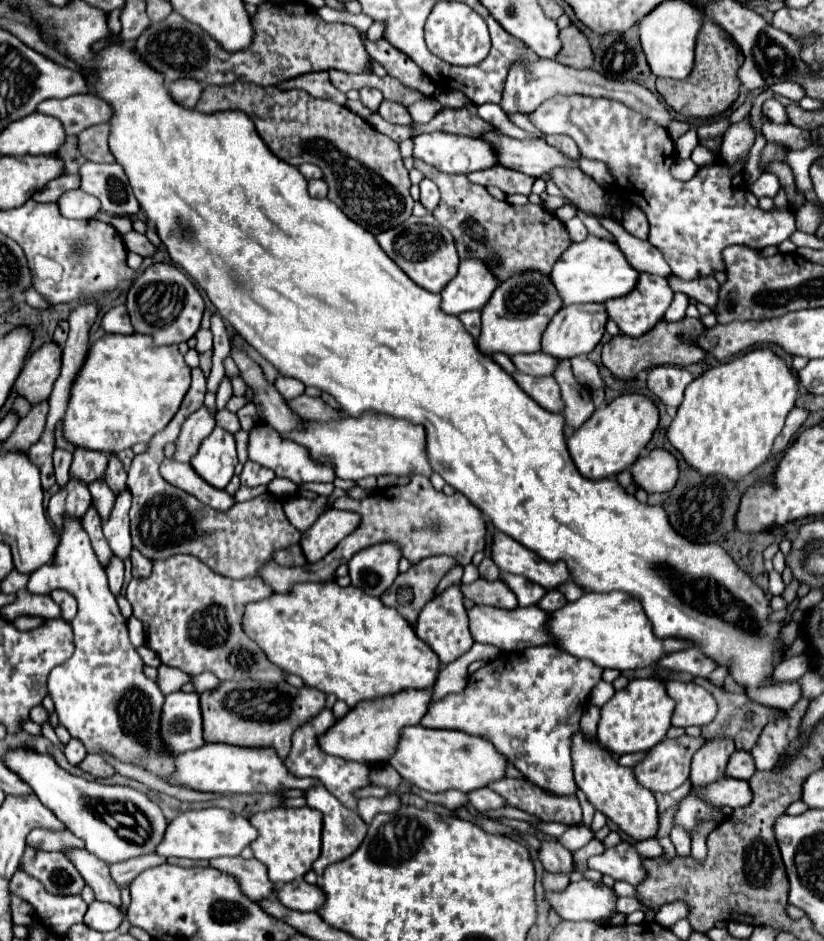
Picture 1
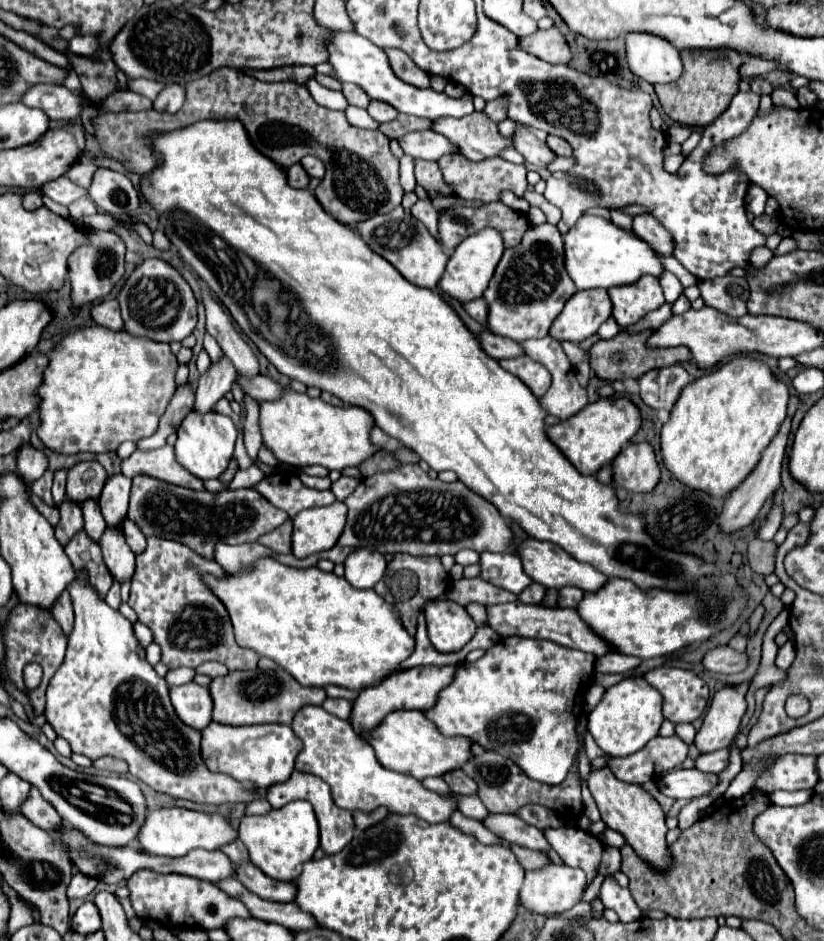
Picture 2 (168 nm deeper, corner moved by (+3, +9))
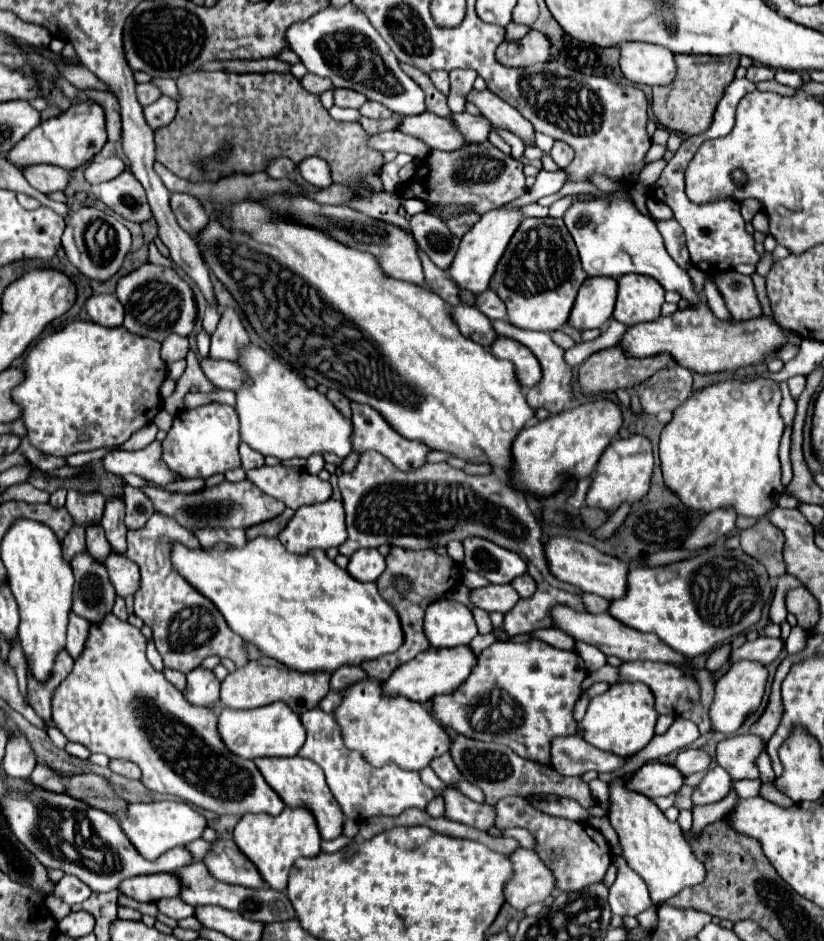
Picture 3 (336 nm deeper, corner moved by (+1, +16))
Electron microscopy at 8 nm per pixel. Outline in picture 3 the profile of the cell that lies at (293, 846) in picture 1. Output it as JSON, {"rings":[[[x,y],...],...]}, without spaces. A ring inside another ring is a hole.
{"rings":[[[286,808],[278,816],[246,814],[234,828],[234,842],[240,852],[254,862],[262,880],[278,892],[286,888],[288,870],[296,858],[320,854],[320,832],[316,828],[314,816],[306,808]]]}

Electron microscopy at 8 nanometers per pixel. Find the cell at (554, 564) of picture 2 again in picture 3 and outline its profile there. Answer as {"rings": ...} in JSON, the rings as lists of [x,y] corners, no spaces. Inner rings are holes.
{"rings":[[[556,536],[546,546],[546,560],[548,560],[548,566],[550,566],[552,574],[558,580],[568,582],[568,584],[574,584],[574,586],[582,588],[584,592],[602,596],[608,602],[620,600],[622,596],[626,596],[628,564],[622,562],[620,558],[616,558],[616,556],[608,556],[608,554],[596,550],[590,544],[578,542],[578,540],[568,538],[568,536]]]}

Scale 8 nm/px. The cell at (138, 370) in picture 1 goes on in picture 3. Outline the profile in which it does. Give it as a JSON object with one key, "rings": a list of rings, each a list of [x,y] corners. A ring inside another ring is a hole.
{"rings":[[[90,320],[70,322],[66,328],[42,338],[24,360],[24,380],[12,390],[12,400],[22,408],[22,422],[34,448],[52,456],[70,456],[96,448],[118,448],[136,430],[154,420],[162,408],[160,386],[166,364],[160,358],[160,342],[130,334],[124,326],[104,328]]]}

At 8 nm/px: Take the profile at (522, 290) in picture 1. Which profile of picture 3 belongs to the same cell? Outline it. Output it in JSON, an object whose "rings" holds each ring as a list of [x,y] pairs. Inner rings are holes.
{"rings":[[[524,218],[492,276],[496,294],[508,308],[508,322],[524,330],[560,330],[570,316],[578,288],[586,280],[576,244],[560,218]]]}

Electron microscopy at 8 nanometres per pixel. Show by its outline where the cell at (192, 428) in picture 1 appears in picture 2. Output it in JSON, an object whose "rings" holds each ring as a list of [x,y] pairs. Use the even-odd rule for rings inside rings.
{"rings":[[[222,357],[220,363],[212,363],[210,371],[202,375],[198,381],[194,411],[210,413],[214,405],[230,391],[234,379],[236,379],[236,369],[232,367],[232,363],[228,363],[226,357]]]}

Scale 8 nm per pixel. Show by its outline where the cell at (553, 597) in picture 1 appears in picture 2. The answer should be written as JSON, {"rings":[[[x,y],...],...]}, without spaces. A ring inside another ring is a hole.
{"rings":[[[532,583],[532,585],[524,591],[524,595],[520,595],[518,599],[520,599],[522,603],[542,603],[544,597],[546,597],[546,587],[540,587],[540,583]]]}

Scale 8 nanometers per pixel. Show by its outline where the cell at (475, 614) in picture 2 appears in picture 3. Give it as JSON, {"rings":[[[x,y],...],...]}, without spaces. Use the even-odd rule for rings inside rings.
{"rings":[[[474,608],[472,614],[474,614],[474,620],[476,620],[476,626],[478,626],[478,632],[480,632],[480,634],[492,632],[492,624],[490,624],[490,618],[488,618],[488,612],[486,612],[486,610]]]}

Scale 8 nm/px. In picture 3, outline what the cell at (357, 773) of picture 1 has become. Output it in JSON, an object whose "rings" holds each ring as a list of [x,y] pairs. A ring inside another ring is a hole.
{"rings":[[[312,708],[300,714],[300,720],[306,728],[306,742],[298,756],[316,762],[324,770],[326,782],[346,818],[358,820],[372,816],[398,816],[408,808],[426,808],[426,804],[434,798],[434,790],[420,780],[418,772],[402,770],[398,764],[384,764],[382,768],[374,768],[364,760],[362,754],[350,752],[342,742],[340,728],[334,724],[336,720],[332,714],[326,714],[320,708]]]}

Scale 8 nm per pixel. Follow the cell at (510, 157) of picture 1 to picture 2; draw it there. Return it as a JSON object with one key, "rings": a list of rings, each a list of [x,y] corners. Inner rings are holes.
{"rings":[[[478,111],[464,119],[436,119],[432,129],[448,137],[460,149],[460,153],[472,161],[498,157],[504,149],[514,147],[514,137],[502,137],[498,123],[492,123],[492,119]]]}

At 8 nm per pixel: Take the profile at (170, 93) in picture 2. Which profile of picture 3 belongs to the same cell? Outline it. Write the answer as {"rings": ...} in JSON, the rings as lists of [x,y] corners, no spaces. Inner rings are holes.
{"rings":[[[162,96],[160,100],[156,100],[154,104],[144,108],[144,118],[146,118],[146,122],[150,124],[152,130],[158,130],[158,128],[172,122],[172,118],[176,116],[176,106],[178,104],[172,98]]]}

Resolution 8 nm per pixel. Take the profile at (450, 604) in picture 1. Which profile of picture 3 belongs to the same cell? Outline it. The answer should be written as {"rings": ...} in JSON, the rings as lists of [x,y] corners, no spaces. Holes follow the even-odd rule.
{"rings":[[[438,600],[428,606],[424,616],[424,632],[434,648],[468,644],[478,634],[472,612],[454,600]]]}

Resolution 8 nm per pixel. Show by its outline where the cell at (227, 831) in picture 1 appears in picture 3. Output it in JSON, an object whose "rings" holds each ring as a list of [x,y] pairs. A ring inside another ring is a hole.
{"rings":[[[136,802],[128,804],[126,812],[118,812],[118,820],[122,830],[126,832],[126,838],[130,844],[134,844],[136,852],[144,856],[146,860],[156,860],[160,854],[164,854],[170,848],[186,846],[188,842],[202,836],[206,828],[204,816],[200,816],[196,810],[192,810],[184,802]]]}

